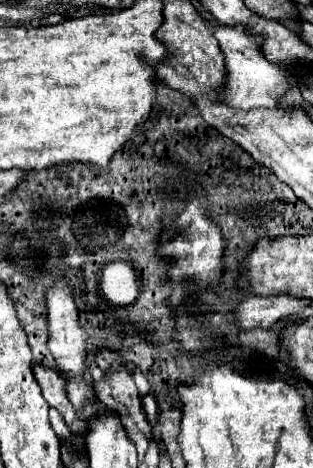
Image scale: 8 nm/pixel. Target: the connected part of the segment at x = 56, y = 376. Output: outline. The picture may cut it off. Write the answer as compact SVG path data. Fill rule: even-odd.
M35 366L35 378L39 380L39 386L43 388L43 398L47 400L49 406L59 410L59 414L63 416L69 430L75 432L75 434L83 434L83 422L75 420L75 414L71 410L71 402L67 402L63 376L53 370L53 378L51 378L51 372L47 368Z

